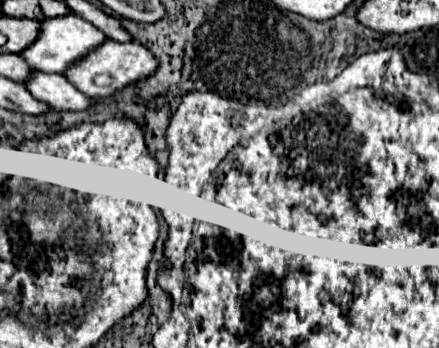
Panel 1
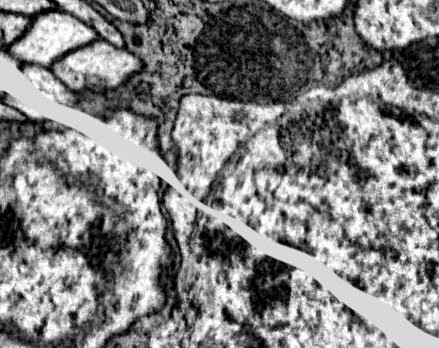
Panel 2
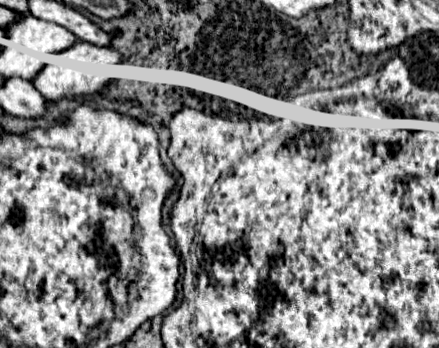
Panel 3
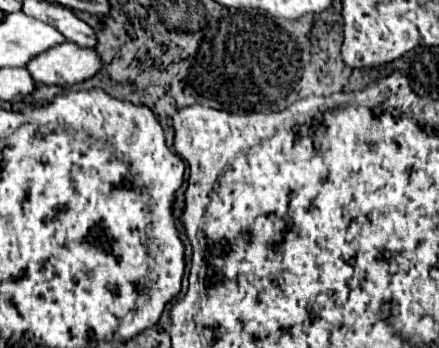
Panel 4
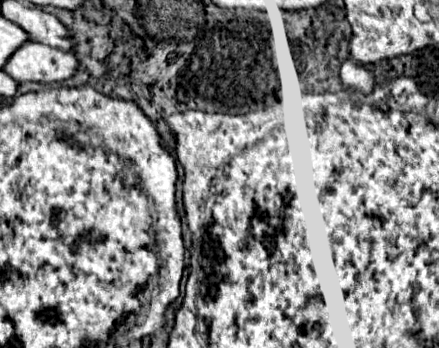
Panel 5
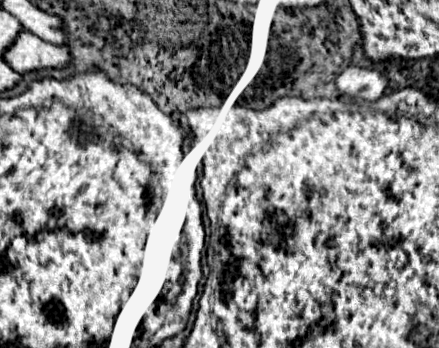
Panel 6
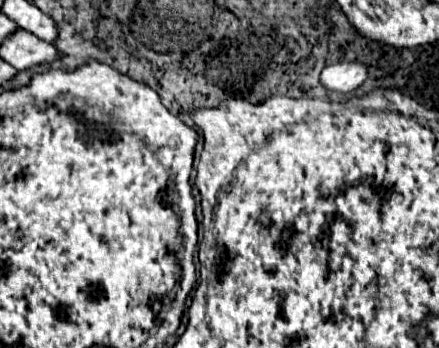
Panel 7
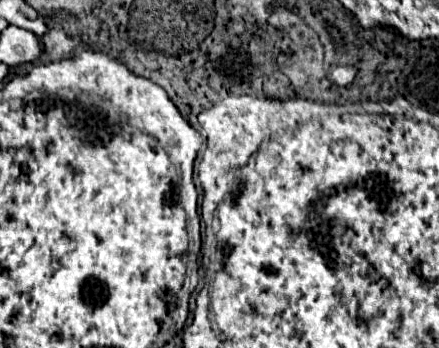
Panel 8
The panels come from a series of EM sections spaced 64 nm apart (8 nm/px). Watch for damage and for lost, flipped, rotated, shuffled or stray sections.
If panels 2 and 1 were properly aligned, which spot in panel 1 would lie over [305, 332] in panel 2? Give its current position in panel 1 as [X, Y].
[304, 345]

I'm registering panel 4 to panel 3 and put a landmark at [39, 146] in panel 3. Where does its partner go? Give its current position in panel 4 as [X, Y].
[41, 135]

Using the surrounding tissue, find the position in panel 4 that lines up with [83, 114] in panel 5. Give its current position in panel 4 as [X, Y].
[96, 111]

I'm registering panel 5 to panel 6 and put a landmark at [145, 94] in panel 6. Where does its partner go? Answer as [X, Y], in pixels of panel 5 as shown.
[137, 98]

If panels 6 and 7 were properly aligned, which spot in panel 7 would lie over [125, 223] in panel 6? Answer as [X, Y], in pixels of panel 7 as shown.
[137, 227]

